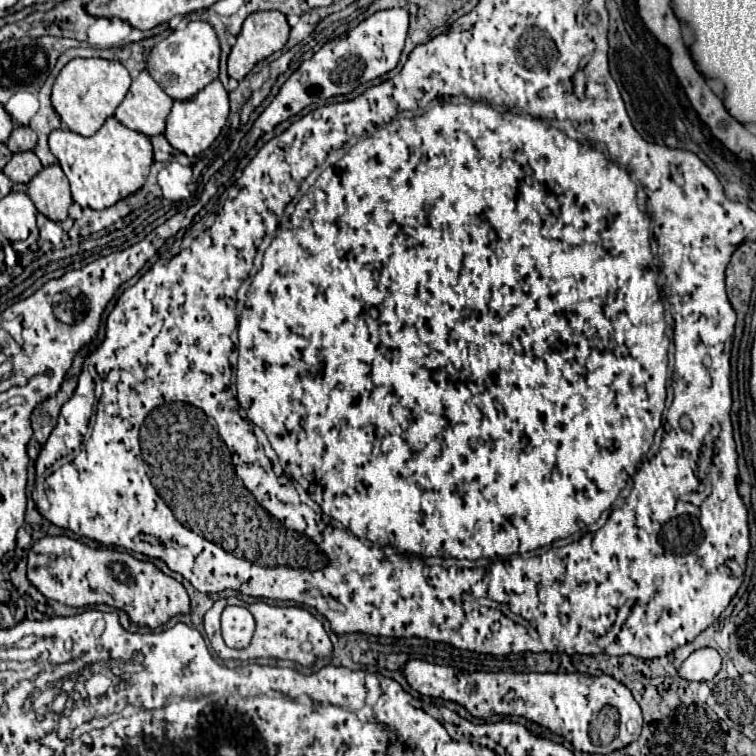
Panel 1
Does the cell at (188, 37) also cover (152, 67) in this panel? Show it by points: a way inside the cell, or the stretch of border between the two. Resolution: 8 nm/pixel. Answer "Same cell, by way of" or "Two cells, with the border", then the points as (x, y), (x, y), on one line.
Same cell, by way of (183, 62)

